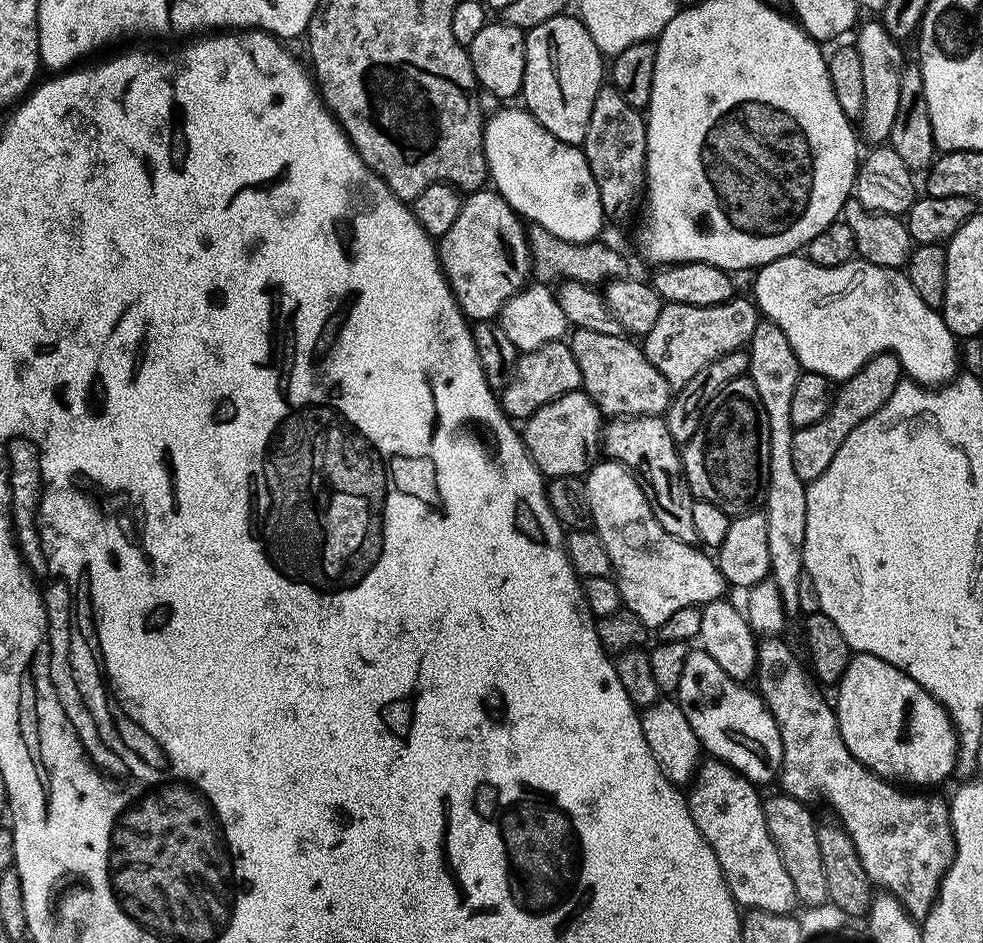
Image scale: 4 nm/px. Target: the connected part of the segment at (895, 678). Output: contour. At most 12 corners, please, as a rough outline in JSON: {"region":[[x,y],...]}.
{"region":[[865,652],[834,692],[850,754],[908,786],[957,771],[948,711]]}

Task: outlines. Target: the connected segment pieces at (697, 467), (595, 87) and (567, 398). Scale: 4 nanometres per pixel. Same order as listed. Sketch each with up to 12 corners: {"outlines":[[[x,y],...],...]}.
{"outlines":[[[747,375],[726,382],[683,445],[695,499],[763,505],[770,430]],[[579,15],[526,33],[522,104],[580,146],[606,60]],[[587,392],[546,402],[522,435],[545,477],[583,477],[602,452]]]}

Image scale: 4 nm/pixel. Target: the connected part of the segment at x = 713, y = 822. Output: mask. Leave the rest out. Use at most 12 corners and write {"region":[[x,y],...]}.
{"region":[[708,758],[686,799],[737,905],[798,904],[764,800]]}

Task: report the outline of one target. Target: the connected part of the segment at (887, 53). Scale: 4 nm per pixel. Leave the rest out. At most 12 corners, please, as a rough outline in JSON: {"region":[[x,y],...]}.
{"region":[[879,19],[859,25],[858,132],[887,141],[906,57]]}

